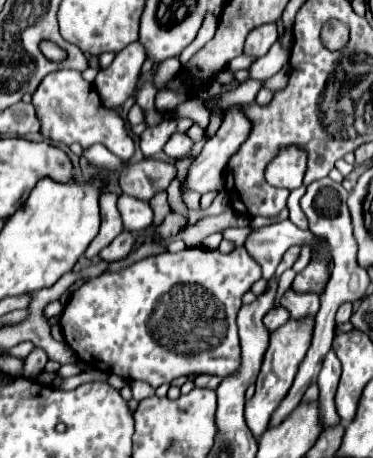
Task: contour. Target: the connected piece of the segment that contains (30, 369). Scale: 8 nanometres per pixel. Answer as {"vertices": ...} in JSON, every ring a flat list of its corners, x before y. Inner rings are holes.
{"vertices":[[34,348,26,358,24,358,24,368,22,374,24,378,38,378,38,374,44,370,44,364,48,362,48,356,44,350]]}

